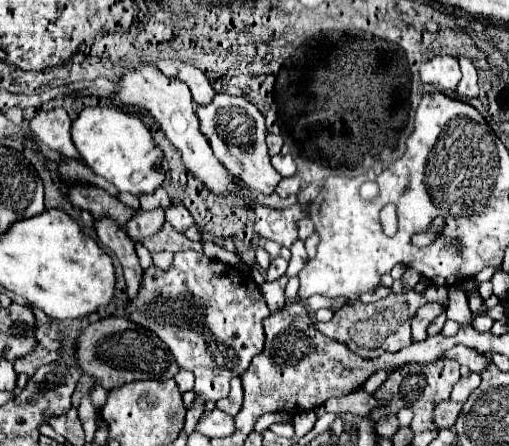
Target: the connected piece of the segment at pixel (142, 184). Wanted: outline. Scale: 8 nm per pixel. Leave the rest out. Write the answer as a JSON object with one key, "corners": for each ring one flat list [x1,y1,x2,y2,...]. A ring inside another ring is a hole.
{"corners":[[87,107,73,123,71,135,77,151,93,169,93,173,105,177,119,191,127,191,131,195,153,193,165,179,161,165,163,151,137,115,129,115,111,107]]}

